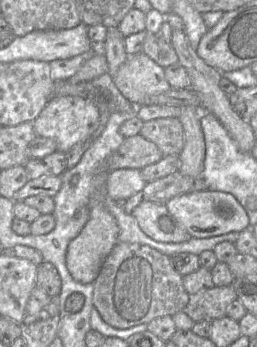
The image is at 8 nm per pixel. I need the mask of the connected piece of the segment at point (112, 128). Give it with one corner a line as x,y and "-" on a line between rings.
113,112
110,114
103,132
84,152
77,165
71,169
66,169
61,175
62,186
60,189
63,189
65,183
71,183
73,176
81,178
85,173
107,173
99,172
99,163
116,151
123,143
125,138
122,136
119,129
129,116
129,114
122,114
120,112

